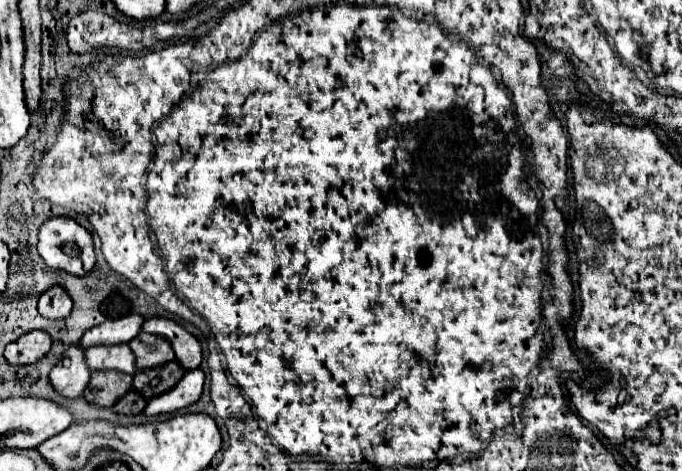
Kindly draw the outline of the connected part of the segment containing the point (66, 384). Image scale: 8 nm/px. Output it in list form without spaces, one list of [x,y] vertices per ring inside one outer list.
[[[76,343],[68,347],[60,363],[54,365],[50,371],[50,381],[56,391],[60,391],[64,397],[80,397],[84,387],[88,385],[90,371],[84,363],[84,349]]]

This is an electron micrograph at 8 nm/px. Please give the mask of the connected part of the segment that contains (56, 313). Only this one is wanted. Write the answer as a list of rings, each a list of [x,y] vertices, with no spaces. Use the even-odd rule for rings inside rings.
[[[54,285],[46,293],[42,293],[42,297],[38,301],[38,311],[44,317],[50,317],[50,319],[64,319],[64,317],[68,317],[70,309],[72,309],[72,299],[58,285]]]

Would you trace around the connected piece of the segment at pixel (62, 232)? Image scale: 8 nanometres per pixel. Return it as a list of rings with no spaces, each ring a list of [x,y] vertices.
[[[52,217],[42,223],[40,235],[38,235],[38,253],[42,255],[42,259],[46,261],[48,267],[62,269],[76,277],[84,277],[88,271],[92,271],[92,267],[96,263],[90,231],[86,231],[72,217]]]

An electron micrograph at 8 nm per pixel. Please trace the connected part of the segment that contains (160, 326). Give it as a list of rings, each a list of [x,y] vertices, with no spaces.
[[[152,317],[152,319],[144,321],[142,331],[166,337],[172,343],[176,359],[178,359],[178,363],[184,369],[196,369],[196,367],[200,367],[202,345],[180,323],[176,323],[172,319],[164,319],[164,317]]]

